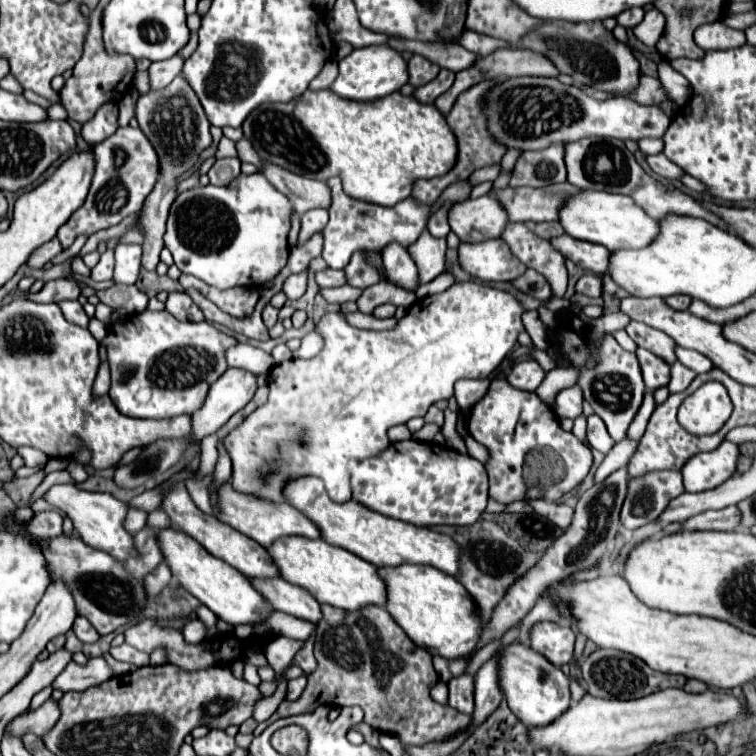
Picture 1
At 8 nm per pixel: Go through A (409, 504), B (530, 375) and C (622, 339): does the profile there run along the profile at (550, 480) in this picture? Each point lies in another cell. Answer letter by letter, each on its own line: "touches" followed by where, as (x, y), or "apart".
A: touches (487, 481)
B: touches (517, 387)
C: apart

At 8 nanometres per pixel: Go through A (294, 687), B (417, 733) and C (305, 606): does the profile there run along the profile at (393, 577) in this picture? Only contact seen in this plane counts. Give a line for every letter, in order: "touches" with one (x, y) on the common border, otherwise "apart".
A: apart
B: touches (406, 632)
C: apart

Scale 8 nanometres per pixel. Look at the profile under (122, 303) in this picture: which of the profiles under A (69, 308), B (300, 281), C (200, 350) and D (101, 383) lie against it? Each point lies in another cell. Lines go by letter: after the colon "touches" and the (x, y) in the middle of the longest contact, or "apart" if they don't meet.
A: apart
B: apart
C: touches (137, 313)
D: apart

